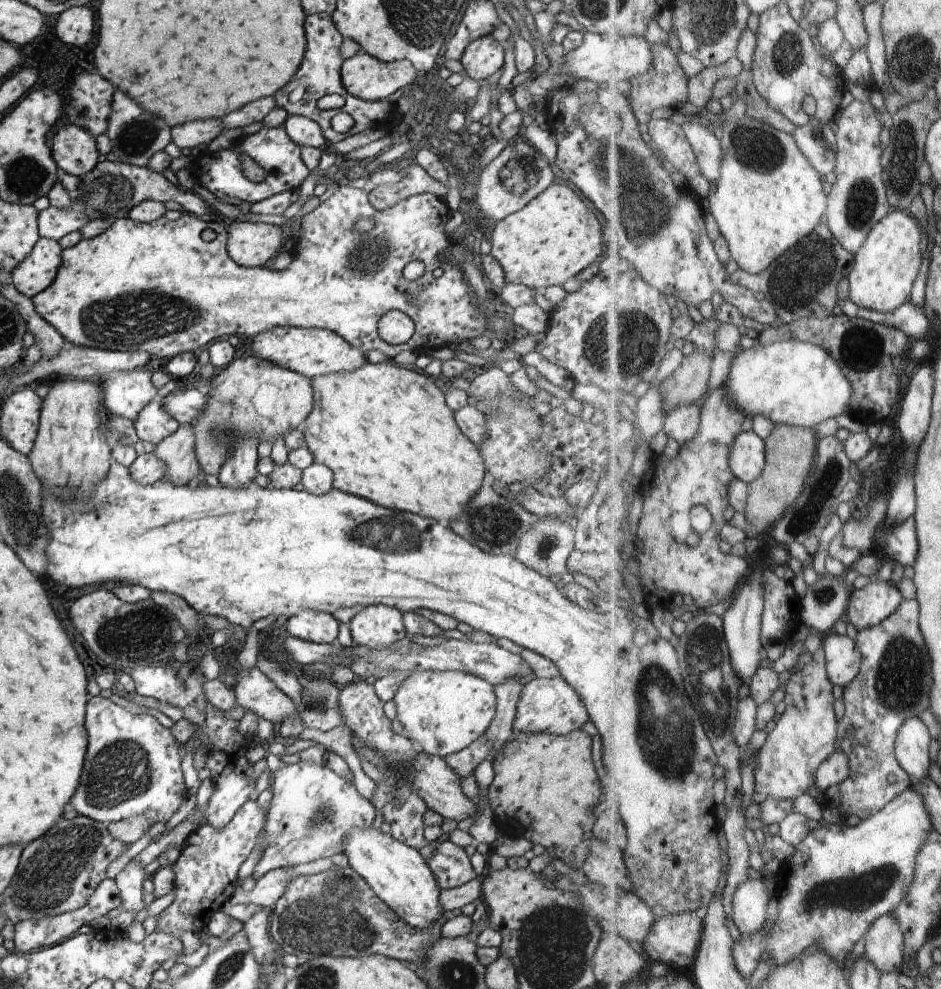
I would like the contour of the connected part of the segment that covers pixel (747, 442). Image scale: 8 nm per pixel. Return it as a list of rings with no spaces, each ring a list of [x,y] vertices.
[[[754,430],[743,432],[732,454],[731,466],[738,478],[748,484],[758,481],[769,466],[769,449],[766,439]]]

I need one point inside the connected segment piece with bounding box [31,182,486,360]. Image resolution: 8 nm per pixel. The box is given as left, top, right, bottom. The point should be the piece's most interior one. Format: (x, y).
(166, 288)

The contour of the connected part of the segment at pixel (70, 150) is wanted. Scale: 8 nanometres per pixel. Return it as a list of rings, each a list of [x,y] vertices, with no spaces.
[[[68,124],[56,132],[51,154],[61,174],[82,177],[98,164],[97,143],[87,129]]]

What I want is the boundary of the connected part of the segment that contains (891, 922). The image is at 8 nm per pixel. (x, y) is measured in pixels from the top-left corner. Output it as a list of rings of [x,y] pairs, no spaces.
[[[892,913],[881,917],[867,936],[867,958],[884,973],[903,972],[906,966],[906,936]]]

